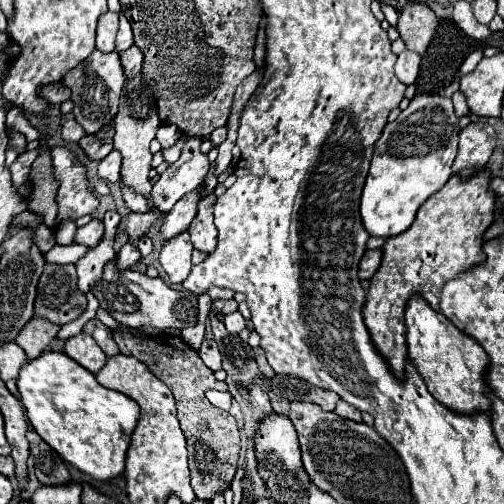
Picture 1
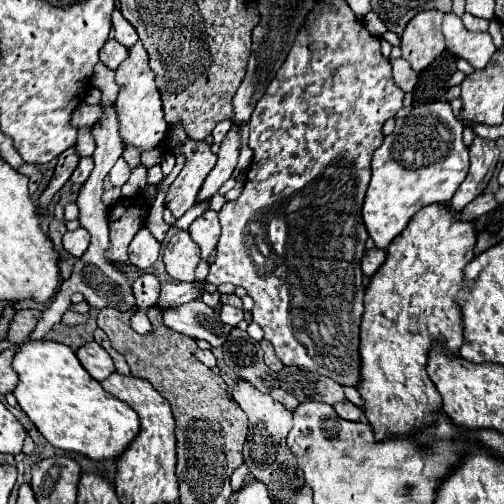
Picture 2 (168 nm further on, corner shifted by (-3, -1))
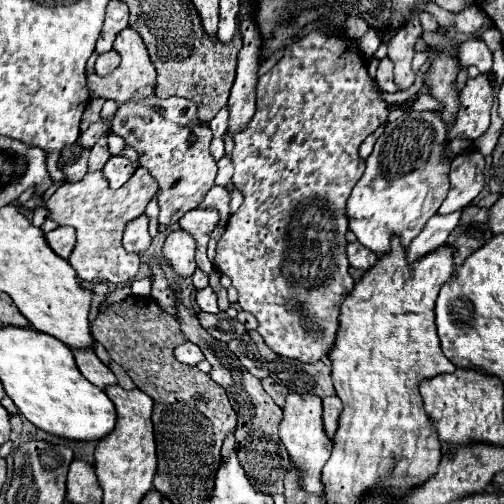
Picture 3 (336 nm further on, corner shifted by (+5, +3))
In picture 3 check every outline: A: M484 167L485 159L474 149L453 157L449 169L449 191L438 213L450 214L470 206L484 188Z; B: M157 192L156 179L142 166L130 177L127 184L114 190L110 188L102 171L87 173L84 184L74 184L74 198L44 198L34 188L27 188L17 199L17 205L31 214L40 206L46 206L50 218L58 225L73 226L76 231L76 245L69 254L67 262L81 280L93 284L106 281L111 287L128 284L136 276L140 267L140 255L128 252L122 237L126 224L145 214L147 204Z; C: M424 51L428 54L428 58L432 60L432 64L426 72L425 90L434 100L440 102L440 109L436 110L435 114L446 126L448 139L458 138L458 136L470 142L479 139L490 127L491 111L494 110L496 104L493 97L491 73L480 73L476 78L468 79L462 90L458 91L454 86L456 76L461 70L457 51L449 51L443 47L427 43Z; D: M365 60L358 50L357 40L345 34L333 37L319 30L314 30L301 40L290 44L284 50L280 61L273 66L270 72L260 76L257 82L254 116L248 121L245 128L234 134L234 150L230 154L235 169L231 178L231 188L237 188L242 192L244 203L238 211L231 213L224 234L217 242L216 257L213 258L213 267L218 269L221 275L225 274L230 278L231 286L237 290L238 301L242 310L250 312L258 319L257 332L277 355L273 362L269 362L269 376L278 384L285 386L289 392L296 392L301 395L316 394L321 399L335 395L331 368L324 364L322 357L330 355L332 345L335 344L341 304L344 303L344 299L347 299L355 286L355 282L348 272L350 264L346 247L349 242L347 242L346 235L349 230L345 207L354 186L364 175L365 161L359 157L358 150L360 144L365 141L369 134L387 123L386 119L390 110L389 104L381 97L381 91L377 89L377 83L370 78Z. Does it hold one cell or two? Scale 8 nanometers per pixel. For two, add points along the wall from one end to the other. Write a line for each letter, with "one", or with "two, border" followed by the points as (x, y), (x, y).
A: one
B: one
C: two, border (459, 91), (458, 98), (460, 104), (455, 113), (455, 119), (448, 130)
D: two, border (277, 357), (285, 356), (305, 362), (321, 360)

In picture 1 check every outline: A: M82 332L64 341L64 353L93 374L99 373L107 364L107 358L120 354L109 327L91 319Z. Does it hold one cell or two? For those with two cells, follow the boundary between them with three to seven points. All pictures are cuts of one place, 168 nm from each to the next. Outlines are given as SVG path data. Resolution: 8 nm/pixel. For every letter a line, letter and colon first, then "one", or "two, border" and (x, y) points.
A: two, border (81, 332), (88, 334), (108, 357)

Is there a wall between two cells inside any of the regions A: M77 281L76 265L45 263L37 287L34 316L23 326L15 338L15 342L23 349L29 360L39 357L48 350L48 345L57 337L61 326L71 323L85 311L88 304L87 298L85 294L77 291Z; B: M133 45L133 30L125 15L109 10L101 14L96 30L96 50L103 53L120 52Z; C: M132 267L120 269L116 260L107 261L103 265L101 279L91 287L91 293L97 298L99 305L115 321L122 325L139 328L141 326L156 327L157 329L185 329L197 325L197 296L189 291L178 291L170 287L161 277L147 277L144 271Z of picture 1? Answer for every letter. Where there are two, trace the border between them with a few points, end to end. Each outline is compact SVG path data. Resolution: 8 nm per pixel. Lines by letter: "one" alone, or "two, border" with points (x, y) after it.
A: two, border (34, 315), (42, 316), (60, 326)
B: two, border (120, 13), (118, 15), (115, 36), (116, 51)
C: one

